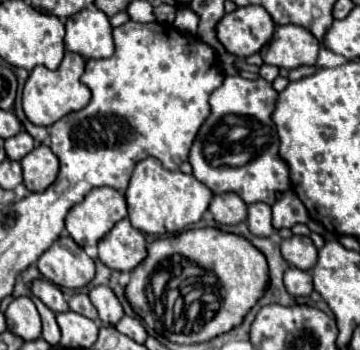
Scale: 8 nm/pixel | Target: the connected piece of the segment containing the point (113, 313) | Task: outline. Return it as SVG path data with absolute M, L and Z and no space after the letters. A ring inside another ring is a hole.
M93 287L89 291L89 299L97 307L101 323L115 325L123 317L123 307L109 287Z

